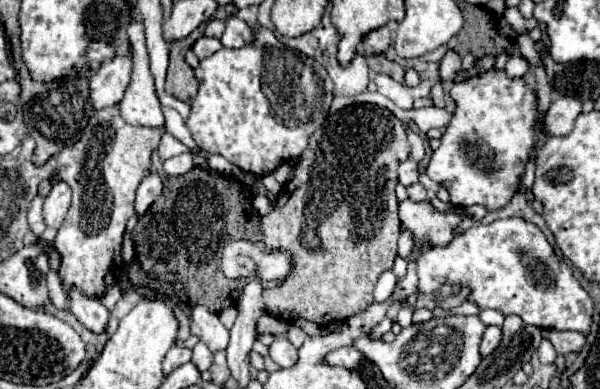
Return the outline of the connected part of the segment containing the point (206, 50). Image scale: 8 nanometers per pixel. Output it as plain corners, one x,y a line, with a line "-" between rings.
201,37
201,39
197,39
197,41
191,45
193,53
195,53
199,59
205,59
205,57
213,55
213,53
219,51
221,47
223,47
223,45
221,45
217,39
213,39
213,37

